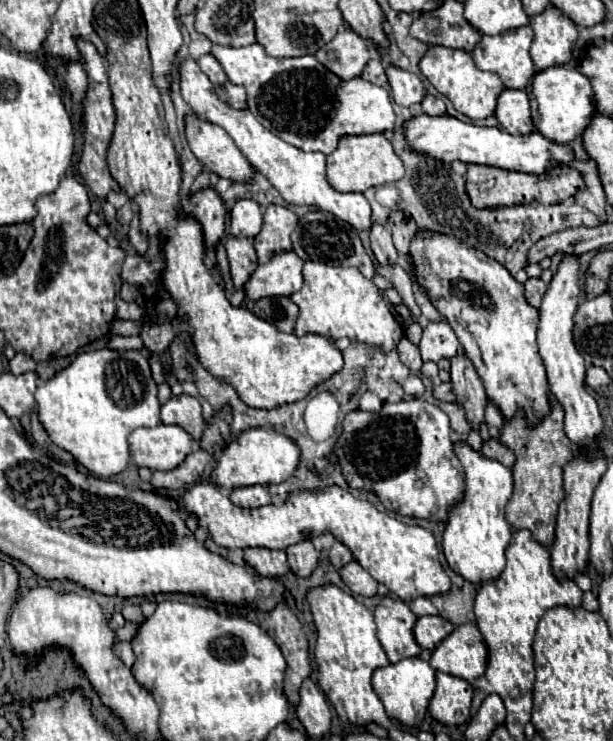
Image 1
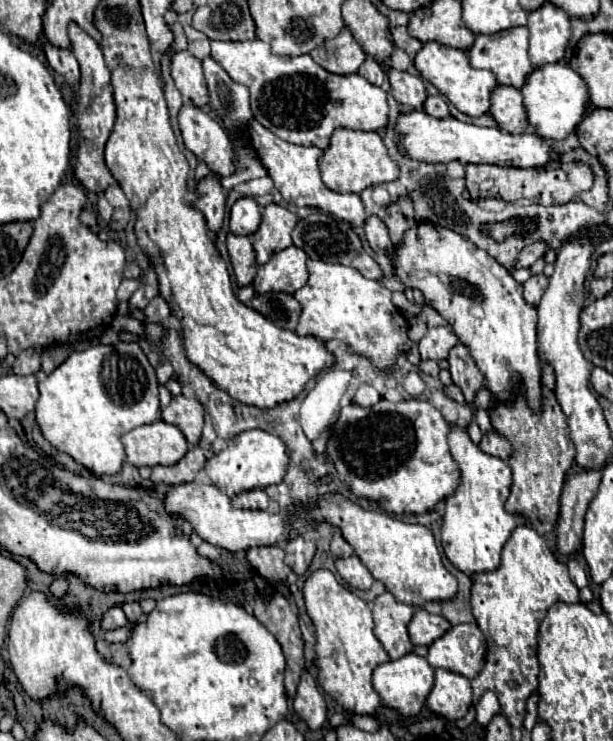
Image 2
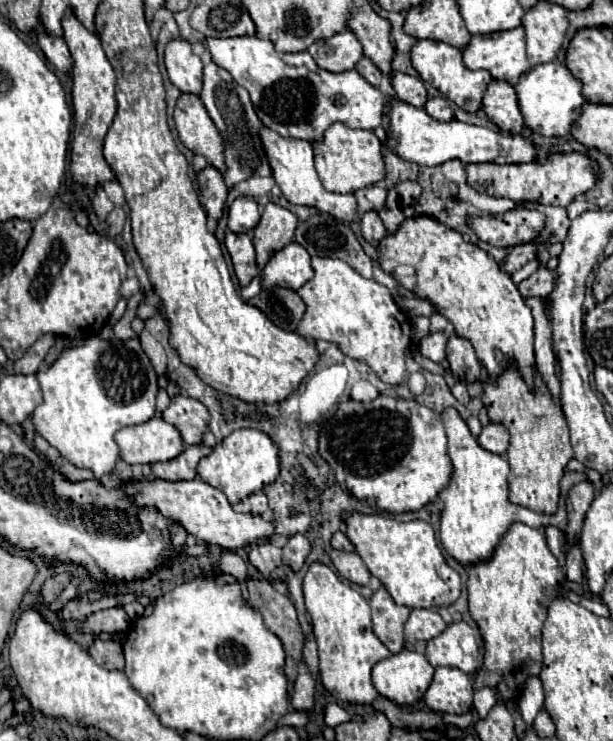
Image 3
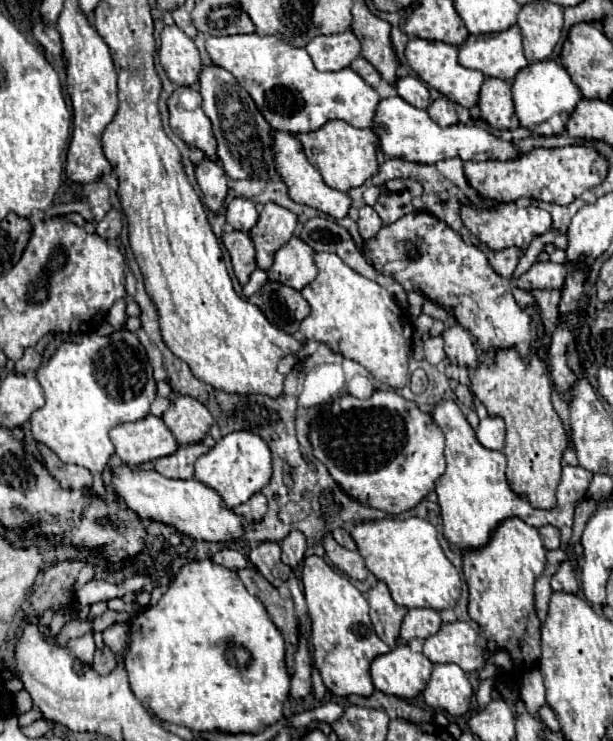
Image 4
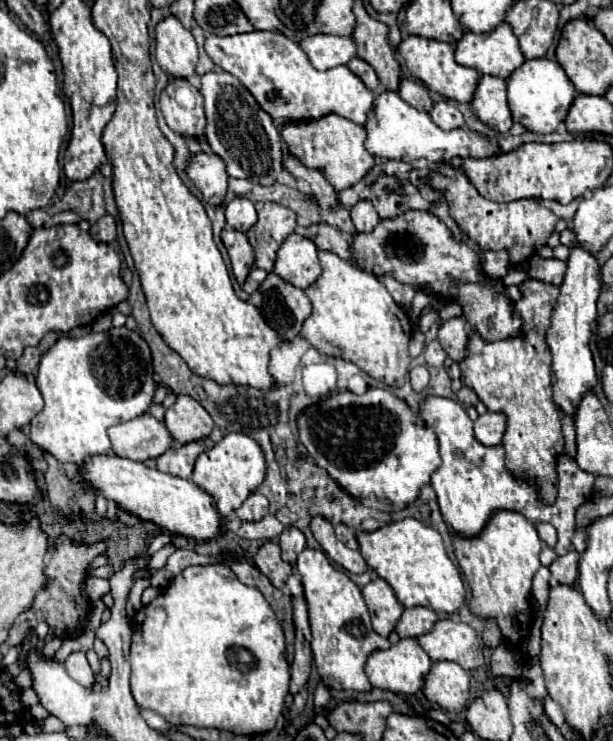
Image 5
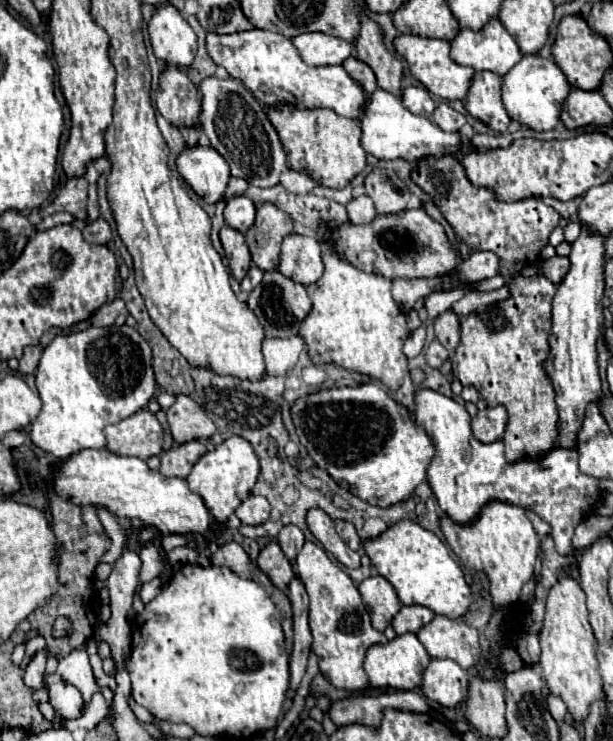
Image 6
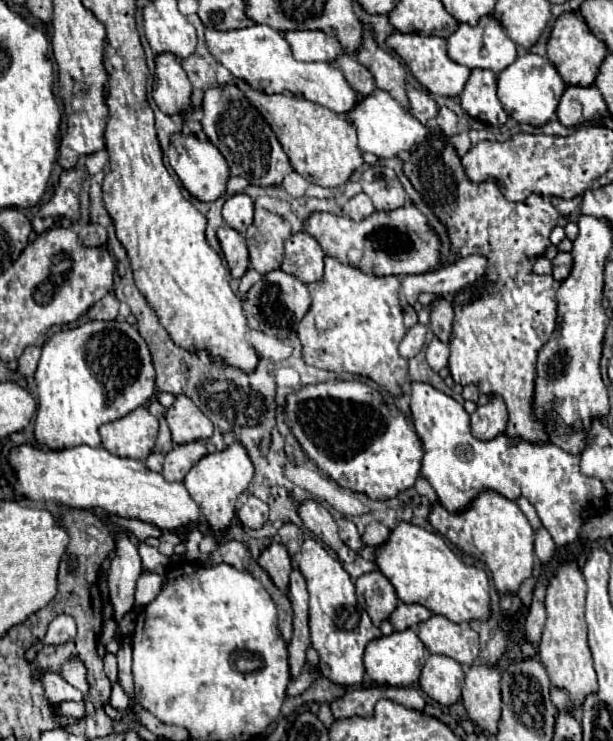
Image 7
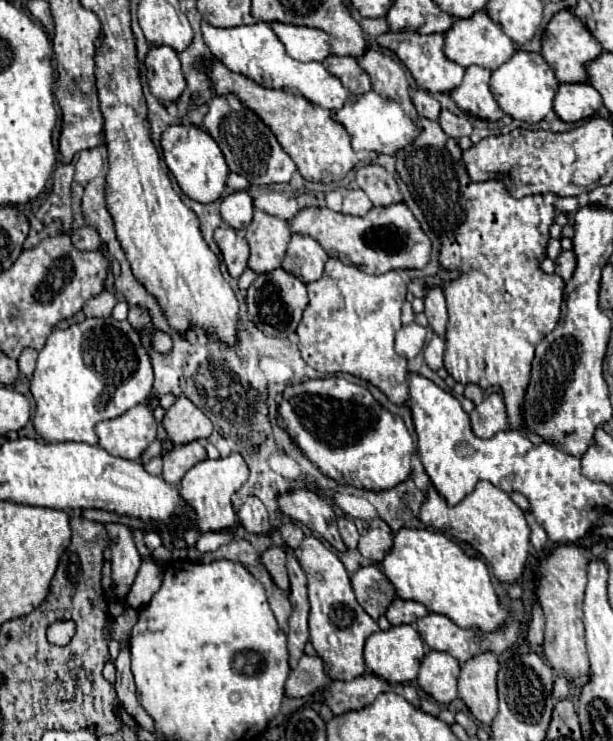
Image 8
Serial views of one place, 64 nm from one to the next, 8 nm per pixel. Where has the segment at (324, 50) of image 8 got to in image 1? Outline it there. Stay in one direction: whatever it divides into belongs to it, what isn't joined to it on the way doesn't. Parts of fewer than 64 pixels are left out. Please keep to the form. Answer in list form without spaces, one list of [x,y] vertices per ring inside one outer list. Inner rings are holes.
[[[342,30],[322,50],[314,54],[330,72],[342,80],[350,80],[362,74],[362,68],[370,60],[370,46],[354,30]]]

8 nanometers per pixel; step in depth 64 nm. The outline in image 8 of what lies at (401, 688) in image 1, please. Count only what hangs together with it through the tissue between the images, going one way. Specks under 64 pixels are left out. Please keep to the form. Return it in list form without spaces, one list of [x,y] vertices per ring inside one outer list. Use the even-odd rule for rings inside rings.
[[[410,624],[390,626],[388,630],[374,632],[366,638],[366,646],[364,646],[364,660],[366,660],[368,672],[384,678],[390,684],[412,682],[418,676],[418,668],[420,668],[424,654],[426,654],[426,646],[420,634],[416,632],[416,628]]]

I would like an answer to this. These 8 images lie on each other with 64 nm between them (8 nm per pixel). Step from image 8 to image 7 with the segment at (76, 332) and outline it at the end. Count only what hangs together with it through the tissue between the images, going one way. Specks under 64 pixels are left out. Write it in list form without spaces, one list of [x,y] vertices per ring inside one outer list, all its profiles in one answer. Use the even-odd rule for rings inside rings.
[[[90,320],[82,326],[60,330],[42,346],[42,356],[34,374],[34,394],[38,400],[34,434],[42,446],[52,450],[80,444],[98,446],[102,442],[98,434],[100,424],[126,416],[136,406],[146,404],[148,398],[154,394],[154,366],[148,346],[138,330],[128,322]]]

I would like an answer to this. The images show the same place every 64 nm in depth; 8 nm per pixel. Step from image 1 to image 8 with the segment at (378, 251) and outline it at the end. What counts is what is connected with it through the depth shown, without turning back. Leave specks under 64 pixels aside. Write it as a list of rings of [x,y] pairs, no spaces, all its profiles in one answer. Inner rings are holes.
[[[358,188],[358,190],[350,190],[344,196],[342,202],[342,214],[350,214],[350,216],[364,216],[368,210],[372,208],[370,198]]]

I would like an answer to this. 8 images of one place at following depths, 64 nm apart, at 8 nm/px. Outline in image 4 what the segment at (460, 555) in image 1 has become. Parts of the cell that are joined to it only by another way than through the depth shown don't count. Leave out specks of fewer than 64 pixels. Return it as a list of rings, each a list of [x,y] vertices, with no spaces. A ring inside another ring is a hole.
[[[452,400],[438,402],[432,408],[430,416],[438,424],[438,428],[444,432],[444,440],[446,440],[446,444],[444,444],[446,472],[436,482],[436,494],[438,494],[438,504],[442,510],[442,520],[444,520],[444,536],[458,552],[484,546],[490,540],[494,528],[504,518],[512,518],[512,516],[522,518],[528,526],[534,526],[534,528],[540,528],[544,524],[556,526],[562,536],[560,548],[564,552],[572,550],[570,538],[572,538],[574,506],[578,504],[578,498],[582,498],[582,494],[588,494],[588,486],[592,480],[592,474],[588,470],[584,470],[580,466],[564,464],[558,506],[554,506],[554,510],[532,508],[526,498],[518,496],[510,488],[506,474],[504,474],[506,472],[506,456],[498,450],[484,448],[476,440],[474,428],[468,424],[466,416],[462,414],[462,410],[458,408],[456,402],[452,402]]]

